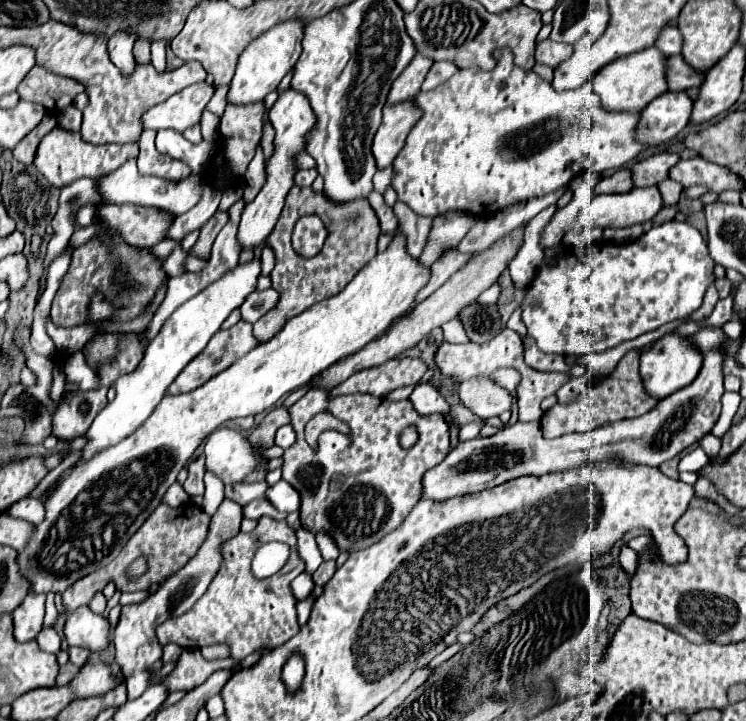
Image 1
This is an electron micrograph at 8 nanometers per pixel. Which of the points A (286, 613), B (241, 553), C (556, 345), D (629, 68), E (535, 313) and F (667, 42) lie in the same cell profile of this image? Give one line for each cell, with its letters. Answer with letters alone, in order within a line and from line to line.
A B
C E
D
F

